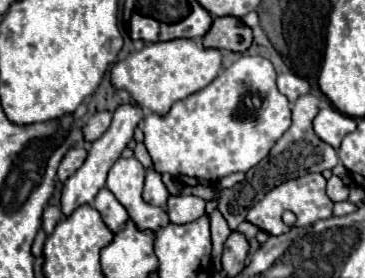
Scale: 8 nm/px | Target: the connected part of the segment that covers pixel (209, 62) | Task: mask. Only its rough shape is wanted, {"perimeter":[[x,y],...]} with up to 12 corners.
{"perimeter":[[201,38],[147,44],[111,70],[151,112],[205,88],[221,50]]}

